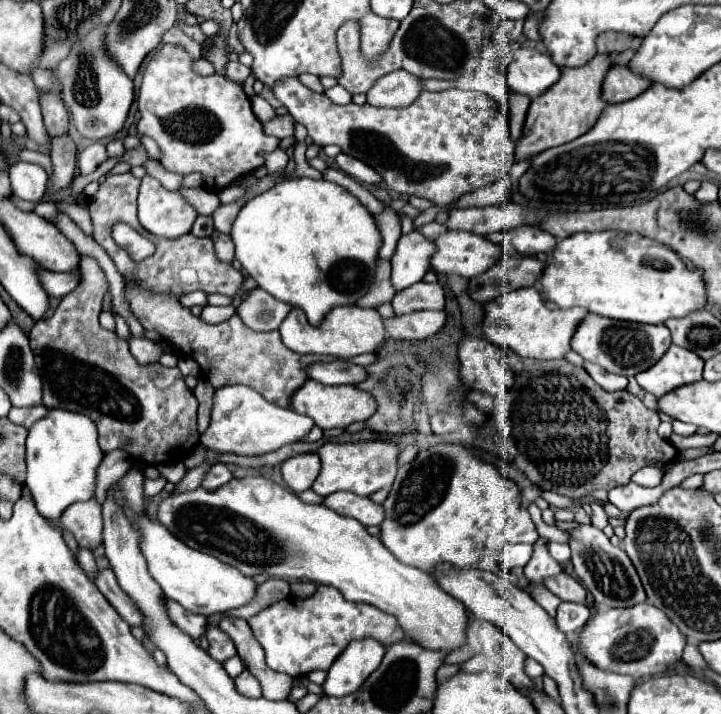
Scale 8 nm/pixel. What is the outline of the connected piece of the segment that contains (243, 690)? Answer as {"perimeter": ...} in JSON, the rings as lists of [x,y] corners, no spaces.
{"perimeter":[[[242,672],[236,680],[236,690],[244,696],[250,696],[250,698],[260,698],[262,696],[262,688],[260,688],[260,682],[250,674],[250,672]]]}

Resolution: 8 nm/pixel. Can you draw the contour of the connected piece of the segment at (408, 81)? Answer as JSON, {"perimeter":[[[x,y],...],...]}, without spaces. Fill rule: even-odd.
{"perimeter":[[[394,70],[378,78],[366,96],[368,96],[368,104],[398,108],[412,104],[420,92],[422,92],[420,78],[410,76],[408,72],[402,70]]]}

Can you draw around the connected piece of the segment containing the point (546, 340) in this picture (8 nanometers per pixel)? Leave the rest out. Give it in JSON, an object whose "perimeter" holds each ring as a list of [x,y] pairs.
{"perimeter":[[[518,288],[504,294],[496,302],[486,304],[486,316],[482,322],[482,334],[502,348],[514,350],[518,356],[536,358],[536,360],[558,360],[564,358],[572,348],[570,340],[578,324],[586,318],[584,308],[570,310],[550,310],[544,306],[540,292],[536,288]]]}

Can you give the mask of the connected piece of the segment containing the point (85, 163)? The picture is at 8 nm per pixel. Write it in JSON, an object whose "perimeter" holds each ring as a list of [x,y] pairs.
{"perimeter":[[[92,142],[90,146],[86,146],[80,154],[78,154],[78,168],[80,168],[80,174],[86,176],[86,174],[92,174],[102,162],[108,160],[108,152],[106,152],[106,146],[104,142]]]}

